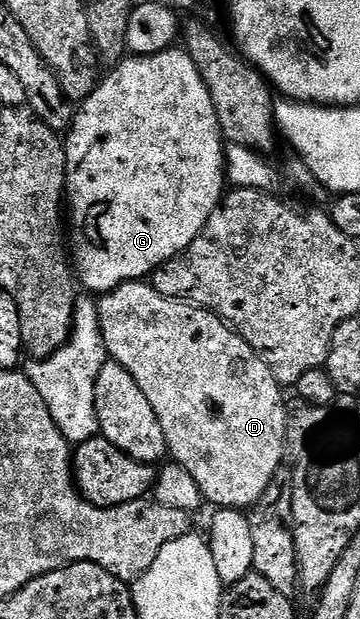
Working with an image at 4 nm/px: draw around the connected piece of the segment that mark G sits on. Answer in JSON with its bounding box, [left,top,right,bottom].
[66,49,225,293]

